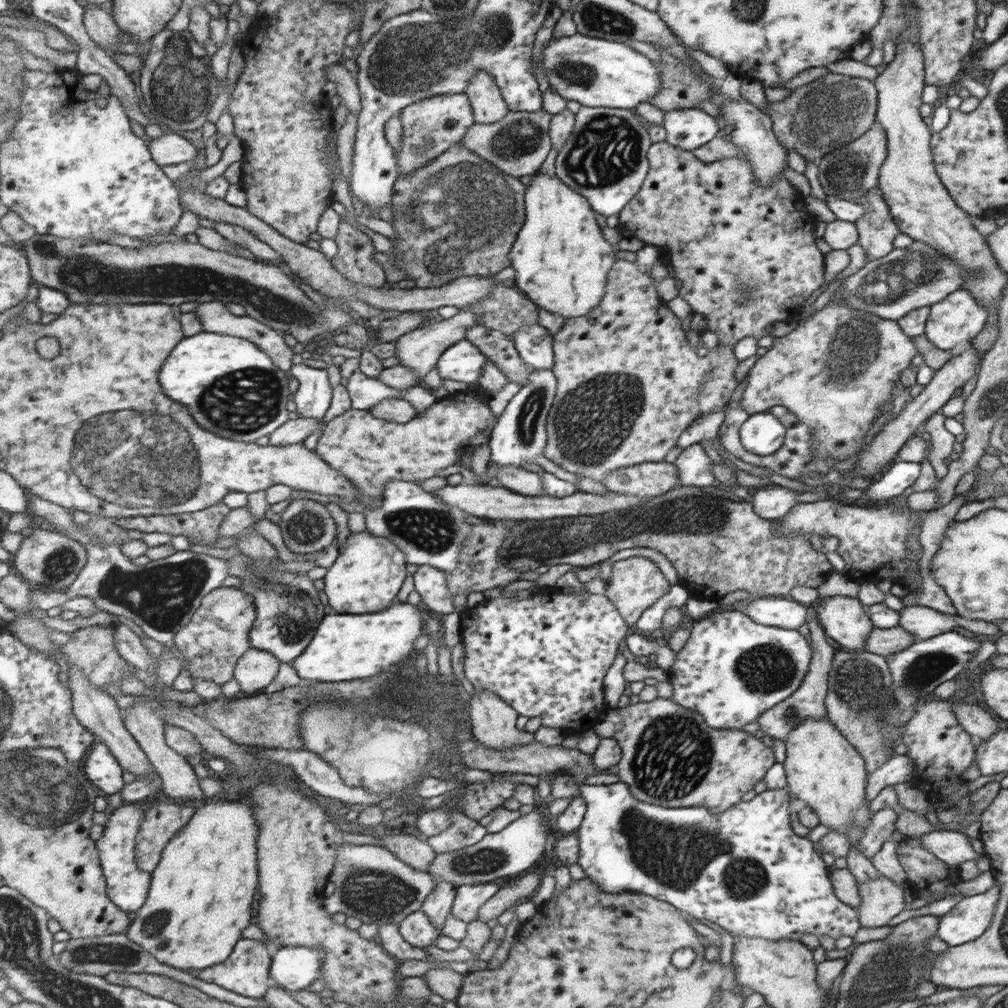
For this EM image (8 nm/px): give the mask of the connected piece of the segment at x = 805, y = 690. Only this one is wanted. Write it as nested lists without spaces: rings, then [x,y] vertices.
[[[815,615],[807,618],[807,630],[809,630],[809,638],[813,646],[813,661],[809,666],[809,671],[806,677],[803,678],[802,684],[786,701],[779,702],[778,705],[773,706],[769,710],[765,710],[763,714],[759,714],[756,723],[763,733],[771,739],[787,740],[787,734],[794,730],[795,726],[803,724],[807,717],[825,720],[825,694],[827,694],[827,686],[829,686],[829,670],[831,670],[831,662],[835,651],[825,641],[826,634],[821,628],[819,621]]]

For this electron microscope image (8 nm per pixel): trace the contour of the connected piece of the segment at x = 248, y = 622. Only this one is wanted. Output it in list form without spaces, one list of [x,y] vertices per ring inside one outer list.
[[[219,587],[209,593],[193,615],[191,622],[180,630],[173,640],[186,662],[191,679],[193,681],[213,680],[220,685],[231,682],[239,660],[252,647],[250,634],[257,617],[258,608],[255,604],[255,597],[251,593],[237,587]]]

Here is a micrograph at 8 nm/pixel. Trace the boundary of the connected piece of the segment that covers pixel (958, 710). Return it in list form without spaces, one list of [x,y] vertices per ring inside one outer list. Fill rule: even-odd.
[[[953,704],[954,712],[959,726],[974,740],[985,741],[999,729],[997,720],[987,713],[987,709],[975,704]]]

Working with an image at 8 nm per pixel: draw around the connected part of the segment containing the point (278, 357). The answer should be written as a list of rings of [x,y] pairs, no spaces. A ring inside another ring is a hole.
[[[201,302],[195,310],[203,322],[205,332],[229,334],[250,340],[261,347],[281,370],[291,371],[296,360],[296,348],[285,344],[283,336],[277,334],[266,323],[251,316],[237,316],[226,303]]]

